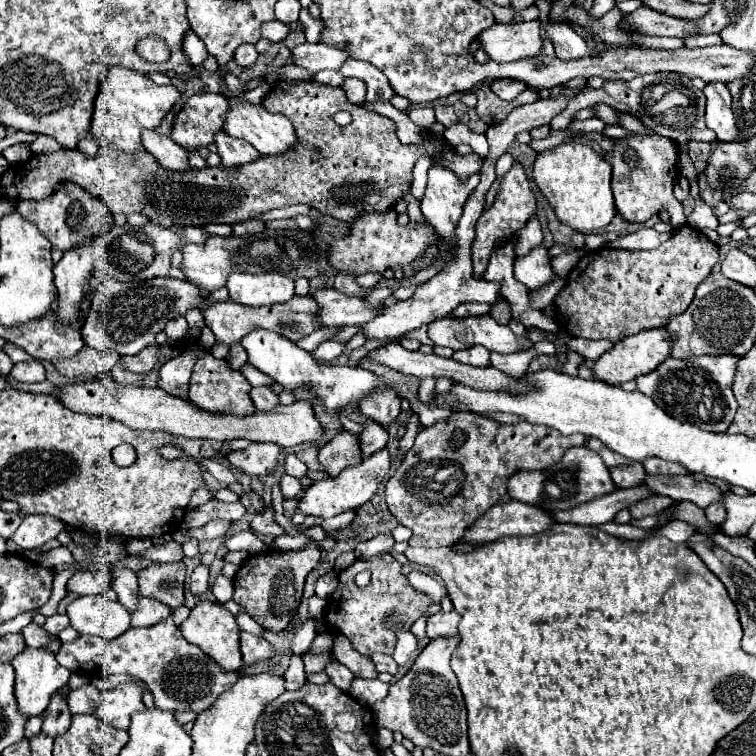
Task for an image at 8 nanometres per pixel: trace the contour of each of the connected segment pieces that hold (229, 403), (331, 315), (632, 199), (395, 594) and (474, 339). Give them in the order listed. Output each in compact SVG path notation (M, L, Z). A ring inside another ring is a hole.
M202 352L196 366L193 368L193 373L190 380L189 400L210 412L210 414L232 414L232 416L250 416L256 412L256 406L252 406L250 400L250 382L240 374L228 368L226 360L216 360L210 352Z
M320 288L314 300L322 306L322 326L364 326L380 312L378 306L368 306L362 296L348 296L334 288Z
M658 134L616 140L614 150L604 154L604 158L612 164L612 192L614 192L614 200L616 200L616 210L628 222L646 222L648 218L656 216L660 212L660 208L666 208L672 218L674 228L686 224L682 204L672 194L674 180L678 176L676 156L678 156L678 146L672 140L658 136ZM628 148L636 150L636 158L640 158L640 166L636 166L636 168L628 166L628 162L624 160L624 154Z
M378 554L368 560L356 560L352 566L348 566L346 570L340 572L338 588L330 596L328 606L326 606L326 622L334 630L348 636L352 646L364 656L370 656L376 652L392 654L394 644L396 644L394 630L398 626L404 626L404 628L412 626L414 620L418 620L420 616L426 614L430 604L432 604L432 598L410 586L408 578L400 570L400 564L390 554ZM360 570L372 572L372 582L366 588L358 588L354 582L354 576ZM392 612L394 612L394 618L384 622L384 618Z
M470 316L470 318L440 318L436 322L428 324L428 338L436 346L448 346L452 350L462 350L470 346L486 346L490 352L502 352L502 354L514 354L528 350L532 346L528 336L518 336L510 330L510 326L502 326L490 316Z

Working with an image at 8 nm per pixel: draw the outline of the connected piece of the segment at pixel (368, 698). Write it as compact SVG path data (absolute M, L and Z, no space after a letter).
M356 678L352 682L350 694L352 698L356 698L362 706L372 708L372 704L376 704L378 700L386 698L390 684L384 684L380 680L364 680L364 678Z

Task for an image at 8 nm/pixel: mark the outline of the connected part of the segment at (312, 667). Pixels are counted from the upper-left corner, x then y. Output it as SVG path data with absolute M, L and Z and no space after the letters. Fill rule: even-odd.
M308 650L304 656L304 668L306 668L306 674L312 674L312 672L322 672L326 668L326 664L332 660L332 654L330 652L322 652L322 654L314 654L312 650Z

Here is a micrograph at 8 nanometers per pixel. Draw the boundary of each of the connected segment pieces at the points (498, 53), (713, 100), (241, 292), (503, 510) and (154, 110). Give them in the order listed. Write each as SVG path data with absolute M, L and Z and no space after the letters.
M538 20L522 24L492 24L478 34L480 48L492 62L516 62L540 52Z
M722 82L706 84L704 88L706 96L706 126L716 132L716 138L720 142L734 142L738 136L736 120L732 114L732 96Z
M234 272L228 276L226 288L230 292L230 298L244 306L268 306L288 302L294 296L294 282L278 272Z
M516 500L500 502L478 518L464 536L466 542L492 542L502 536L532 536L554 524L552 514Z
M110 68L102 90L94 104L90 134L100 146L112 146L122 152L136 152L142 148L142 130L156 130L172 106L180 100L180 92L168 84L158 86L148 76L128 68Z

